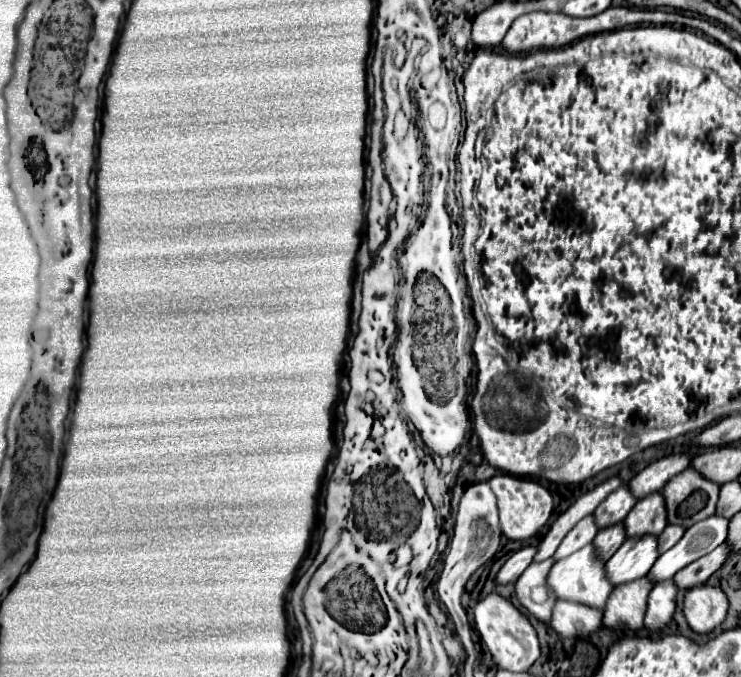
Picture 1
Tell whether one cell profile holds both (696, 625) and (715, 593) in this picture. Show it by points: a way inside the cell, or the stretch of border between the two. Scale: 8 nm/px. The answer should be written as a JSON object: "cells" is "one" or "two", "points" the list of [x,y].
{"cells":"one","points":[[698,596]]}

